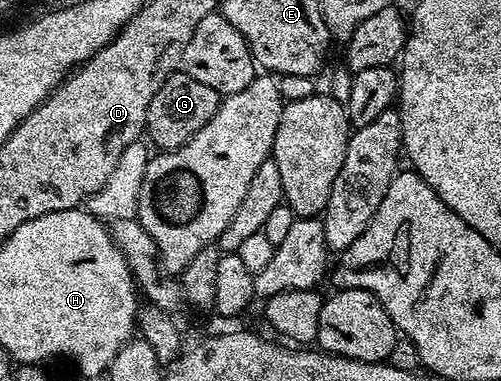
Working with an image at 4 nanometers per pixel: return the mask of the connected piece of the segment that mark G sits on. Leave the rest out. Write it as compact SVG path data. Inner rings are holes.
M184 70L173 72L165 79L163 86L155 90L151 106L147 106L145 132L150 136L148 139L152 147L157 150L168 150L186 144L195 133L203 130L203 126L207 126L207 122L211 122L215 110L219 110L222 99L220 92L211 90L211 86L191 78L191 74Z

